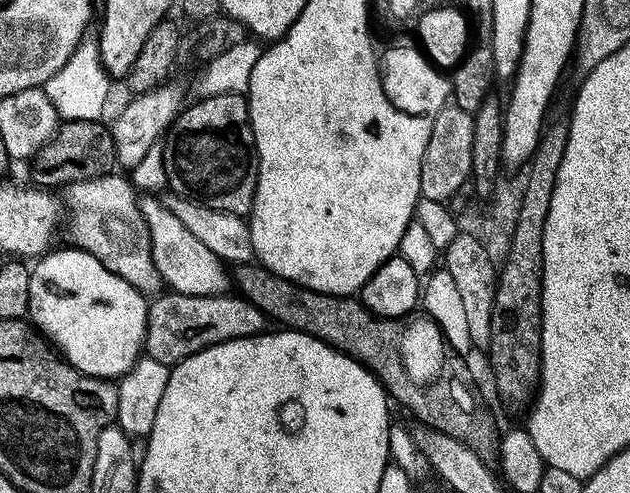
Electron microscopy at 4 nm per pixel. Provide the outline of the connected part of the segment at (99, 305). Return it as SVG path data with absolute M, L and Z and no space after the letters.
M51 249L33 263L28 288L29 321L81 374L107 380L121 379L134 367L144 350L147 295L104 268L104 264L87 250L69 249Z

